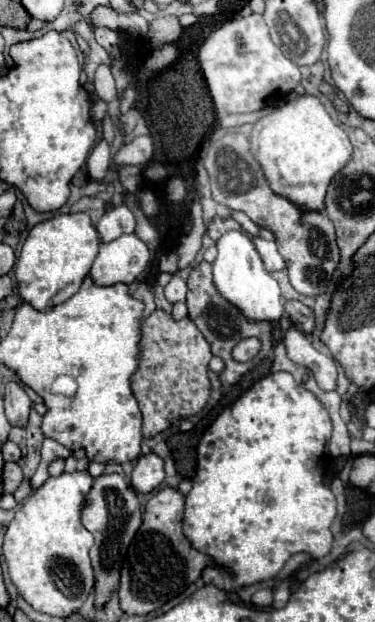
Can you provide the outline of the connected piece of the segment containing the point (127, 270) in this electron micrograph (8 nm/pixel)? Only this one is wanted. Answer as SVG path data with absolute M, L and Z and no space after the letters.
M124 234L112 242L106 242L106 244L100 244L100 252L92 264L92 270L90 270L90 276L96 284L100 286L110 286L110 284L118 284L118 282L124 282L124 284L132 284L146 268L150 260L150 250L148 246L136 236L136 234Z

